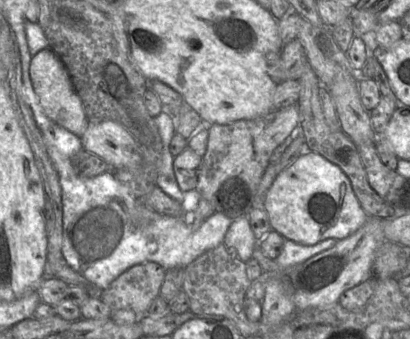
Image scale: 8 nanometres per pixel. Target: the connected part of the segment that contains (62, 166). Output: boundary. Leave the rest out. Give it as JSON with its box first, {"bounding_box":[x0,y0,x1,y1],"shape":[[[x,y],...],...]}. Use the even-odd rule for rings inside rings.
{"bounding_box":[17,35,233,290],"shape":[[[26,35],[22,36],[22,45],[20,42],[17,50],[21,64],[22,96],[26,104],[30,107],[34,120],[43,134],[47,144],[48,155],[59,176],[63,208],[63,239],[61,250],[63,258],[72,269],[83,275],[97,288],[103,290],[120,274],[136,264],[156,262],[166,270],[174,267],[186,268],[186,266],[197,257],[223,243],[225,233],[233,221],[223,213],[214,212],[214,214],[205,219],[197,229],[190,228],[184,222],[183,215],[173,217],[154,213],[154,219],[149,225],[144,228],[138,228],[134,223],[134,209],[139,203],[139,199],[133,196],[127,186],[116,179],[112,169],[91,178],[78,176],[70,158],[83,150],[81,138],[52,121],[40,105],[30,78],[29,68],[32,55],[29,52]]]}

